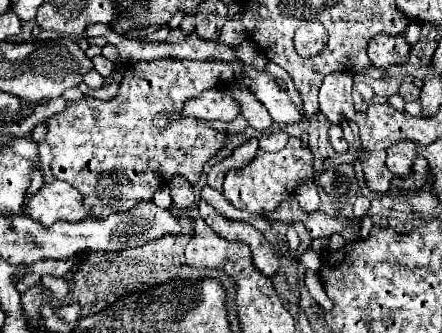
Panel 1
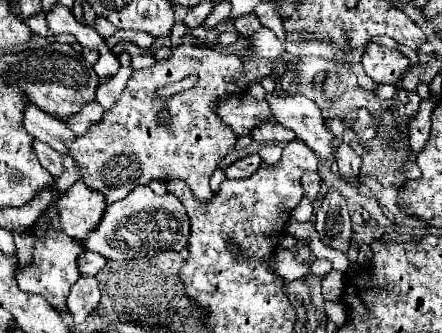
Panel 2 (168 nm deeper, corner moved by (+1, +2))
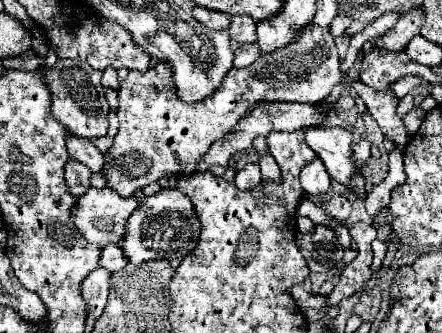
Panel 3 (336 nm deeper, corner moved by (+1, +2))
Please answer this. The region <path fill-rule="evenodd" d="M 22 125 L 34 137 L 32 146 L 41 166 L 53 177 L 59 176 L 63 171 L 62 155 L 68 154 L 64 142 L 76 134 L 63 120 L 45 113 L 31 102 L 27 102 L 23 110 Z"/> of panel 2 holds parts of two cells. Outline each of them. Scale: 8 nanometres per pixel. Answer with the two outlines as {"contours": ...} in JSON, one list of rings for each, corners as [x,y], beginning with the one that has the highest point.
{"contours":[[[[27,102],[23,110],[22,125],[27,133],[43,144],[49,145],[62,155],[68,154],[64,142],[76,137],[76,134],[63,123],[63,120],[45,113],[37,105]]],[[[33,140],[33,150],[41,162],[41,166],[47,169],[48,173],[53,177],[59,176],[63,171],[62,153],[55,151],[51,146],[43,144],[39,140]]]]}

